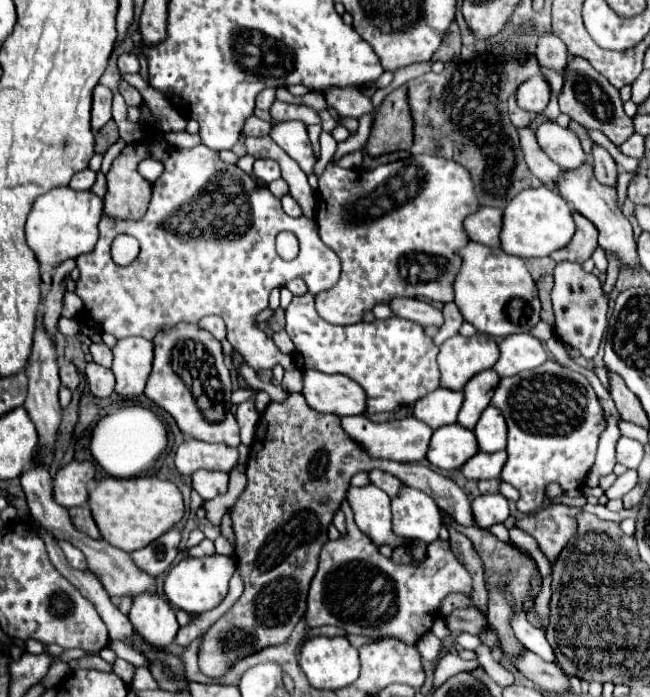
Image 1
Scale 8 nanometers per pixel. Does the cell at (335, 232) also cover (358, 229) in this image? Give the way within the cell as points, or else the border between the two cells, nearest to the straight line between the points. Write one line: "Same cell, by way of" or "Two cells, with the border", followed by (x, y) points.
Same cell, by way of (347, 235)

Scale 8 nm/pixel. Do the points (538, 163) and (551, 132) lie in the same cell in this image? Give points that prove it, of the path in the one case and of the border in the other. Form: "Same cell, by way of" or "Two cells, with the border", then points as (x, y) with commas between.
Two cells, with the border (536, 131), (539, 147), (542, 148), (544, 154), (549, 156), (551, 161), (559, 165), (562, 171)

